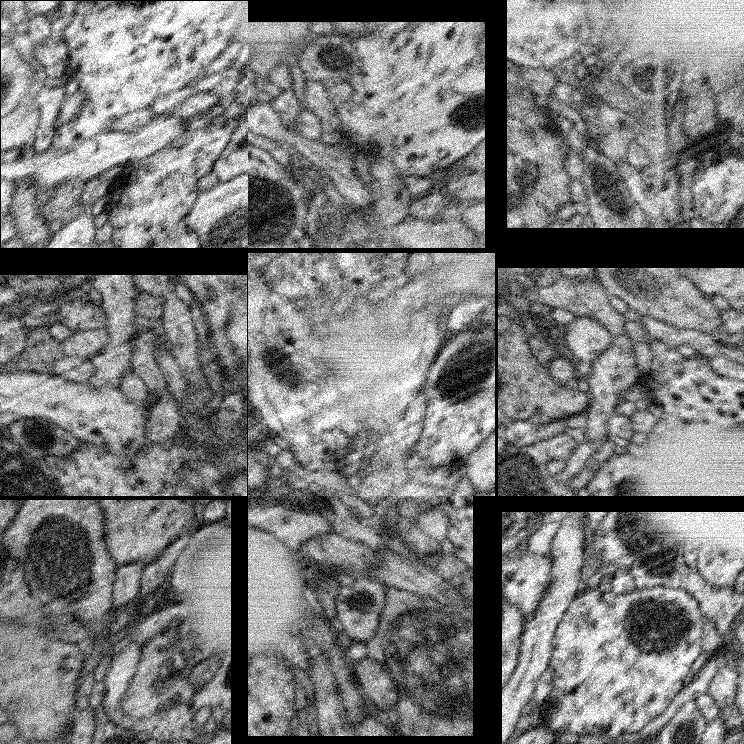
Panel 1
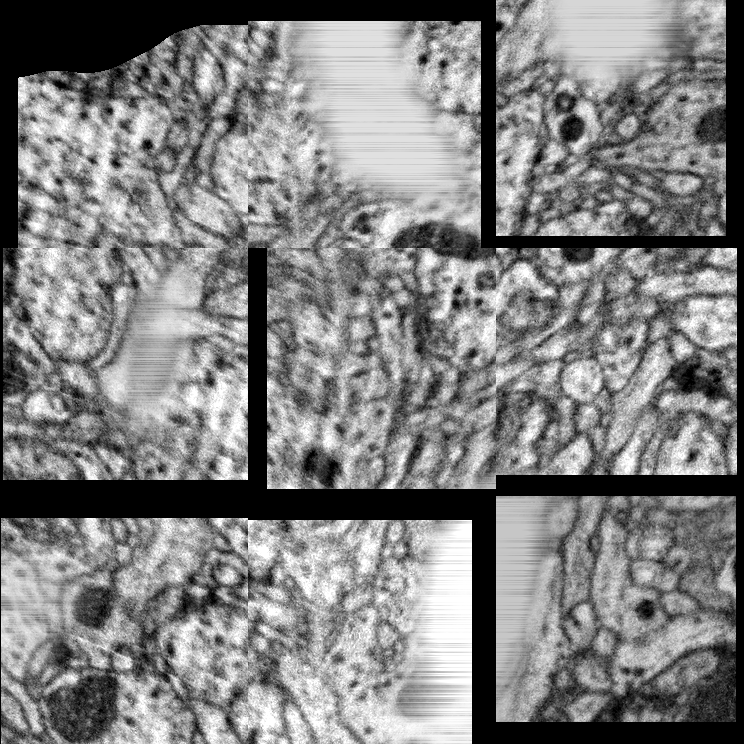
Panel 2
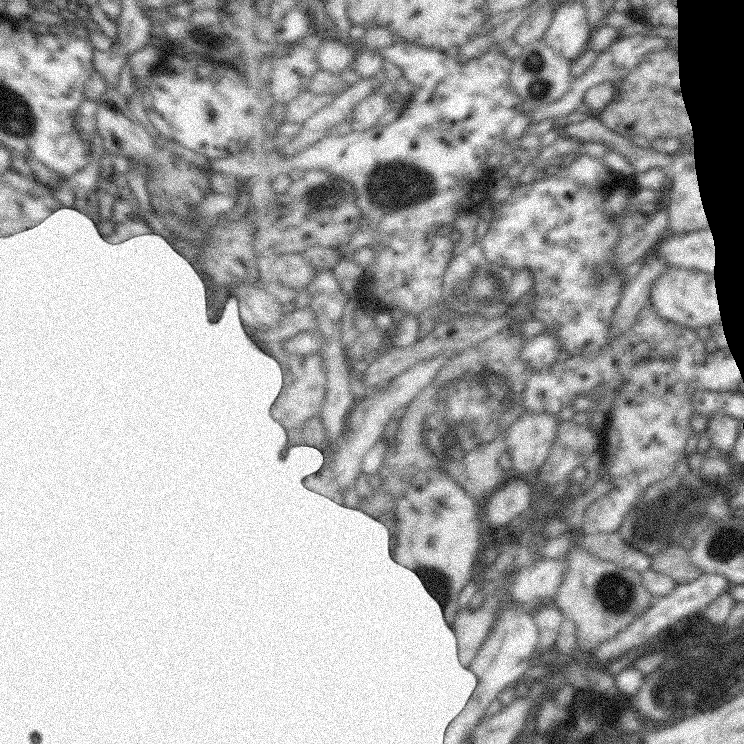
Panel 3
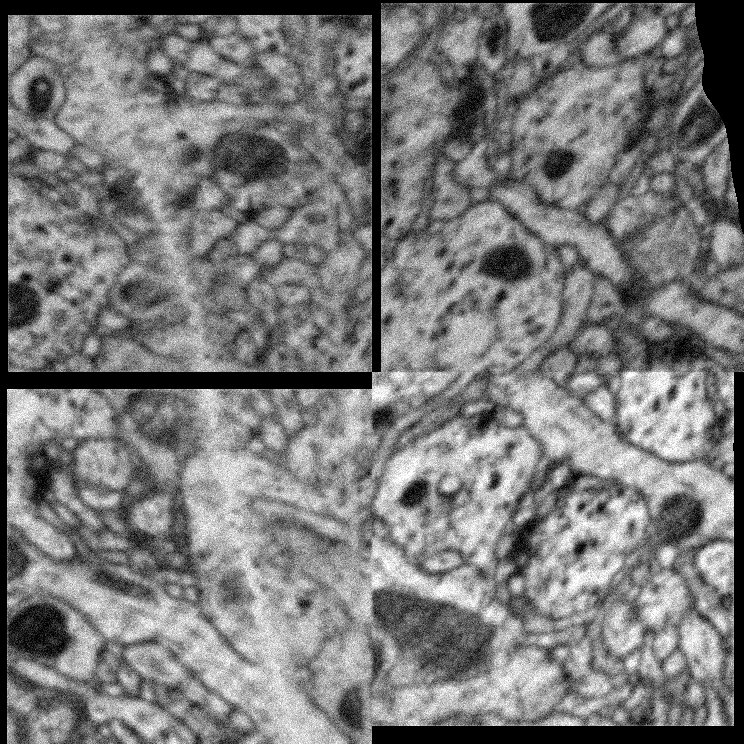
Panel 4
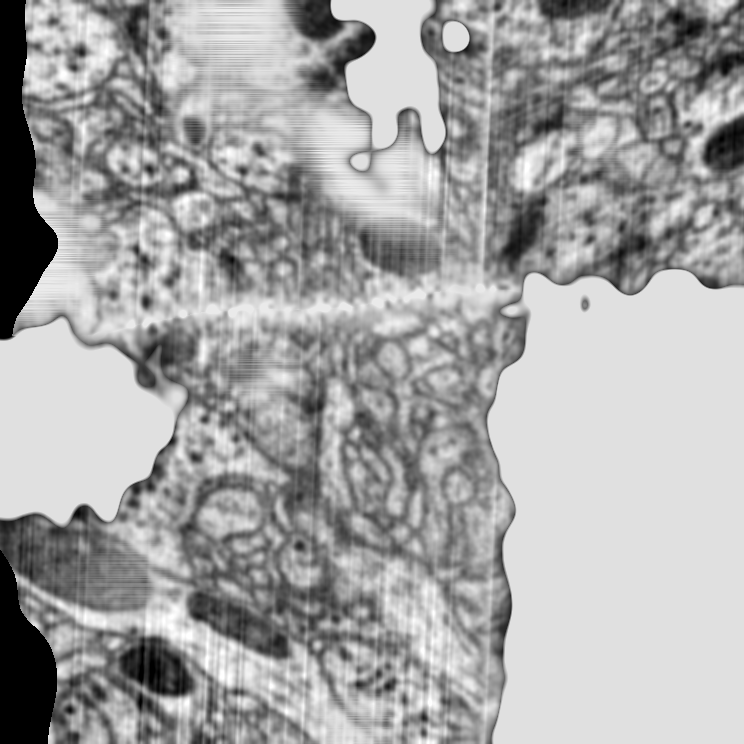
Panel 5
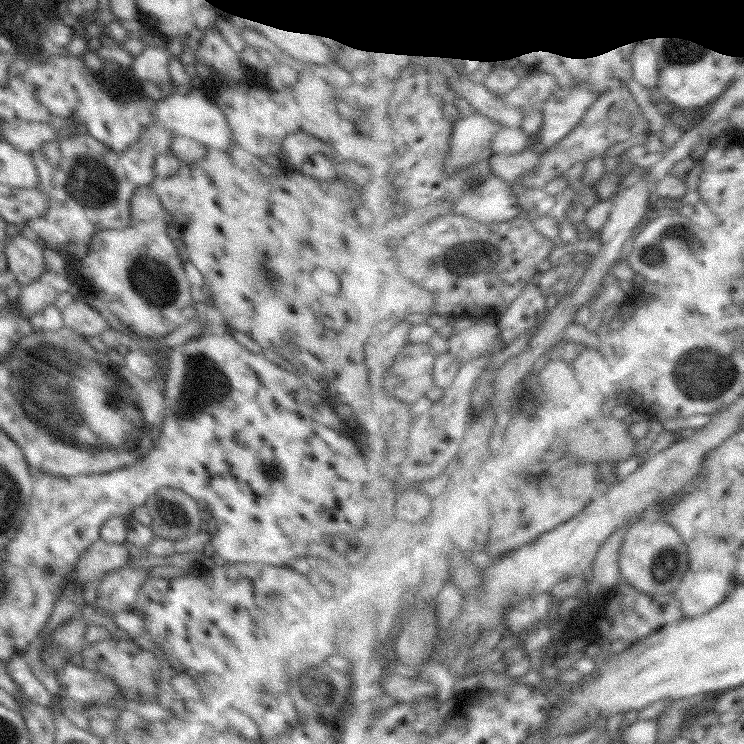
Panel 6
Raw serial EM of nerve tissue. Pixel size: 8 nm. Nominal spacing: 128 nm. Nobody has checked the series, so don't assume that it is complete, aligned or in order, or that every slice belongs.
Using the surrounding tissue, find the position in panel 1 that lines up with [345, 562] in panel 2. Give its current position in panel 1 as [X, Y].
[624, 217]

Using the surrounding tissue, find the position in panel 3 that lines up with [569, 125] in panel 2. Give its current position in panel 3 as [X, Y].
[534, 88]

